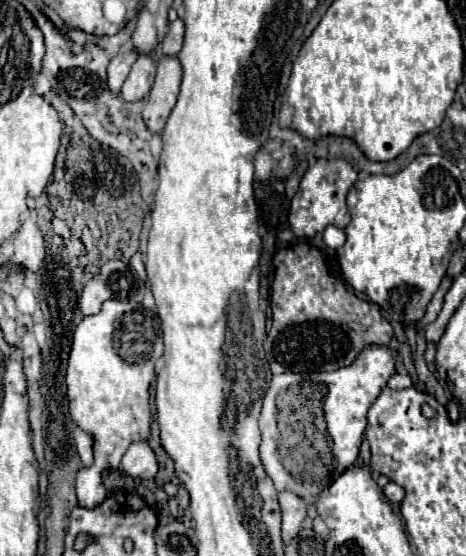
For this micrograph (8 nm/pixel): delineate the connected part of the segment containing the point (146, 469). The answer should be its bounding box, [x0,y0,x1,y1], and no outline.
[124,441,158,479]

